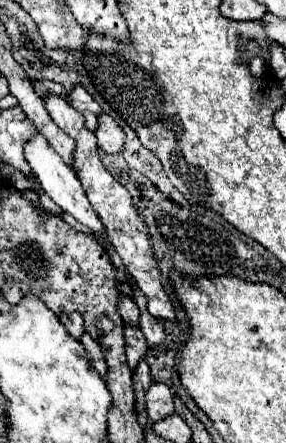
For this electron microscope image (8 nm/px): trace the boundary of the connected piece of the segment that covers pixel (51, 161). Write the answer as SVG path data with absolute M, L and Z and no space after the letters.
M37 134L35 138L31 138L31 140L27 142L27 146L25 146L25 158L27 158L31 170L35 172L35 176L37 176L37 180L39 180L43 192L45 192L63 212L69 212L77 222L85 224L91 232L101 234L103 238L107 238L105 226L99 222L99 216L97 216L95 210L91 208L91 204L89 204L89 200L87 200L87 196L85 196L85 190L83 190L83 186L81 186L77 174L75 174L65 162L61 162L59 154L57 154L55 150L51 150L49 142L47 142L41 134Z

